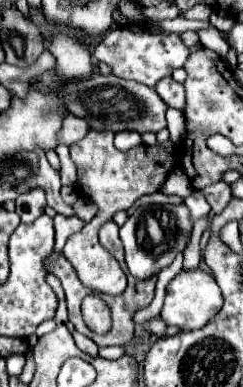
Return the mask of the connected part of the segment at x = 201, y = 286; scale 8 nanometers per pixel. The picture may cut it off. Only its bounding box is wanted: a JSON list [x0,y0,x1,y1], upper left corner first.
[161,269,223,331]

